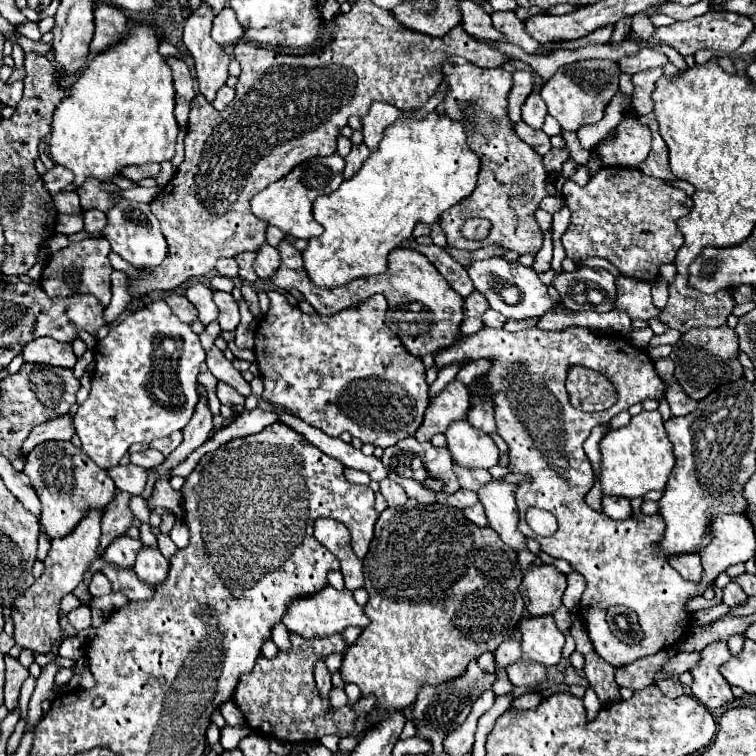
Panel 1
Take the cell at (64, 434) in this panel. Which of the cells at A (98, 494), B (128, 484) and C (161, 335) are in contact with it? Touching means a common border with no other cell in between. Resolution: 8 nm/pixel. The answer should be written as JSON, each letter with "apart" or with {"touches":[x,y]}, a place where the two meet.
{"A":{"touches":[44,442]},"B":"apart","C":{"touches":[73,425]}}

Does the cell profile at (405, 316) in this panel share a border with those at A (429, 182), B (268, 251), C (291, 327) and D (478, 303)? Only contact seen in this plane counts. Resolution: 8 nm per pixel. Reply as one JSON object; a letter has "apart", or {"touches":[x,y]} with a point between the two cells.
{"A":{"touches":[350,280]},"B":{"touches":[279,265]},"C":{"touches":[384,321]},"D":{"touches":[462,307]}}

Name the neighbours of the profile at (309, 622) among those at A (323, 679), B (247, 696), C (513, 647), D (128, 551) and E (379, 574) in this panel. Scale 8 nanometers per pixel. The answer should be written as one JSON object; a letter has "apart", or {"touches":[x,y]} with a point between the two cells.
{"A":"apart","B":{"touches":[315,637]},"C":"apart","D":"apart","E":{"touches":[367,618]}}

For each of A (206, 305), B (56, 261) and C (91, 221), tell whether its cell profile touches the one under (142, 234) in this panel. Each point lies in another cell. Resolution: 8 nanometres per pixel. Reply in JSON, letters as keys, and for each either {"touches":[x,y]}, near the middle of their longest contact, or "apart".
{"A":"apart","B":{"touches":[108,241]},"C":{"touches":[106,222]}}

